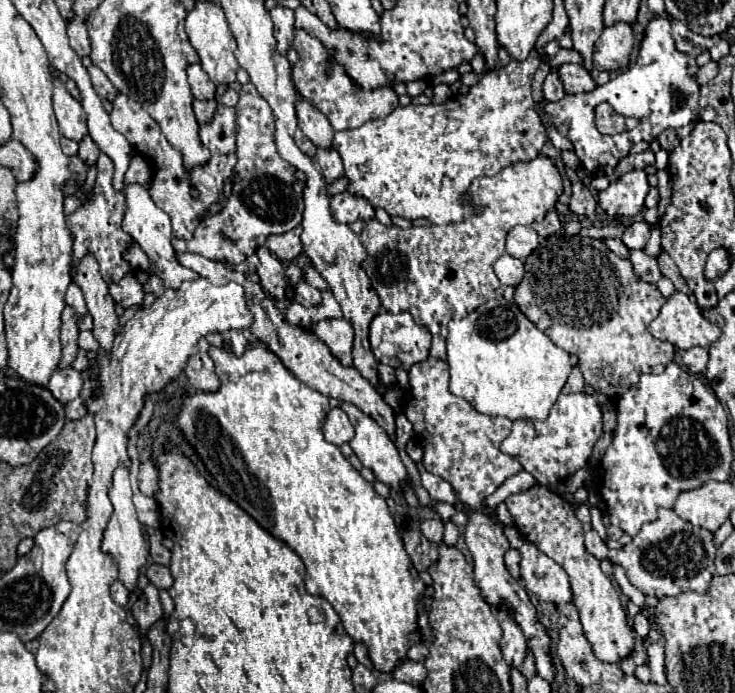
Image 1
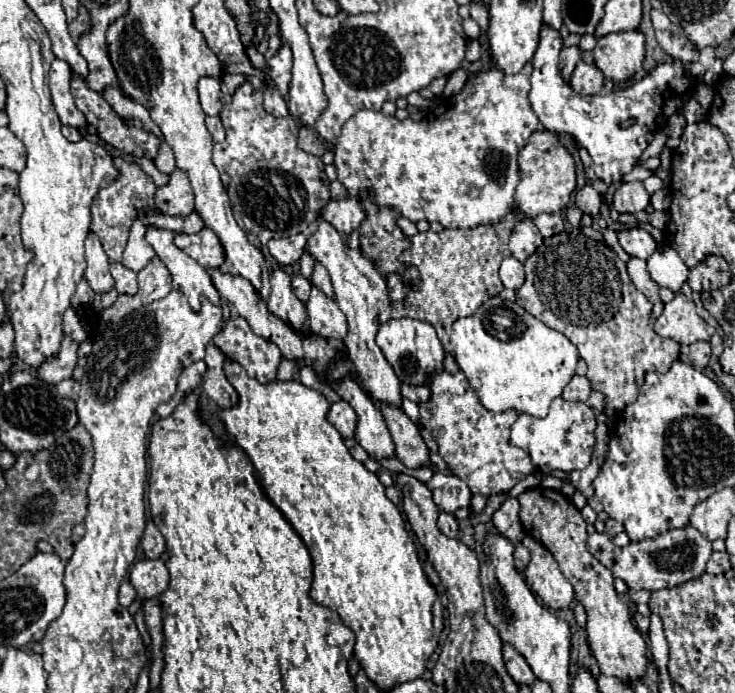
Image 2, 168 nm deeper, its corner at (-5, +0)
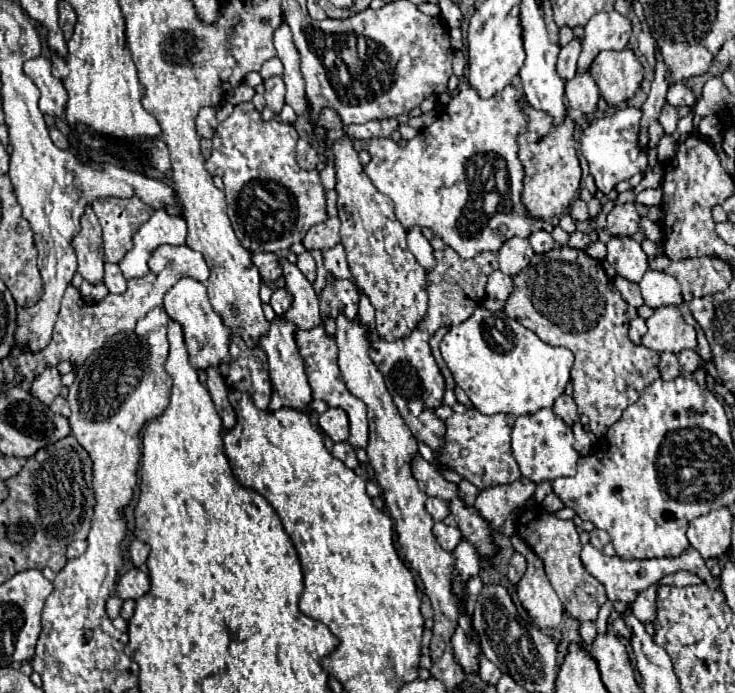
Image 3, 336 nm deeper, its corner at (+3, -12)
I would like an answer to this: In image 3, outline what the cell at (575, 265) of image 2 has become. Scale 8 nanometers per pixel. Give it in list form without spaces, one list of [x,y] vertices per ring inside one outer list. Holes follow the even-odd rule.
[[[556,246],[550,252],[536,254],[528,268],[514,276],[514,292],[506,300],[504,312],[514,320],[520,320],[528,330],[536,332],[540,340],[552,346],[564,346],[574,352],[576,360],[570,370],[570,380],[574,384],[574,400],[578,414],[590,418],[590,430],[602,438],[604,432],[622,416],[626,406],[638,400],[638,394],[660,378],[658,360],[660,354],[644,346],[634,346],[628,338],[628,324],[636,318],[636,308],[628,306],[620,292],[616,292],[612,280],[606,276],[602,264],[590,258],[584,250],[574,250],[570,246]]]

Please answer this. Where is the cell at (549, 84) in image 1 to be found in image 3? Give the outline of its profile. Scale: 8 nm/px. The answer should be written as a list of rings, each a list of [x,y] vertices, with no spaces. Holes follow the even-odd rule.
[[[572,38],[566,46],[560,48],[556,70],[558,70],[562,80],[570,80],[576,74],[576,62],[578,62],[578,56],[580,56],[580,44],[582,42],[578,38]]]

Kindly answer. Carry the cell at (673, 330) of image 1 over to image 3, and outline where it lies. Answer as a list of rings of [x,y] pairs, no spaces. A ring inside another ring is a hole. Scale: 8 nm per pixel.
[[[660,306],[654,314],[646,320],[648,332],[642,336],[642,344],[656,352],[674,352],[680,354],[682,350],[694,350],[696,344],[696,330],[686,324],[678,306]]]

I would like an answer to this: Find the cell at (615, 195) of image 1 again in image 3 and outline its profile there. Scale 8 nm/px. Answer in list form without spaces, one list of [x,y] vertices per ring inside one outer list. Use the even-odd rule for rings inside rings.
[[[634,204],[614,206],[606,218],[606,232],[610,236],[634,236],[640,230],[640,214]]]

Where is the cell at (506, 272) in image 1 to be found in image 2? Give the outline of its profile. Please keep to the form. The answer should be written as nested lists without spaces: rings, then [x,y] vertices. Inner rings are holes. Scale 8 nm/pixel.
[[[504,258],[500,266],[500,280],[508,290],[518,290],[524,284],[524,266],[516,258]]]

